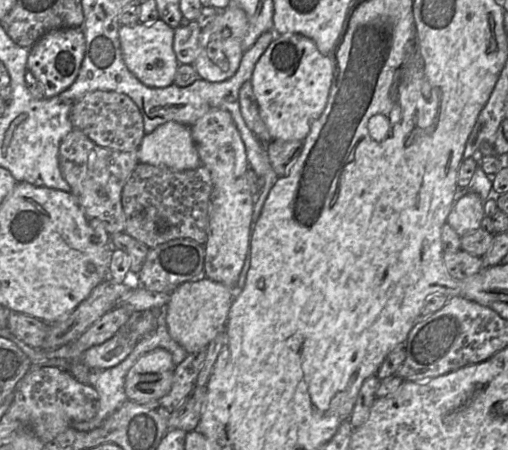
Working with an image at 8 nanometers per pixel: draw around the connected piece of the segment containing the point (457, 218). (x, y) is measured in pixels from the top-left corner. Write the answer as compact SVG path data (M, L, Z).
M460 190L446 223L461 237L481 228L481 222L485 217L484 202L473 191Z

